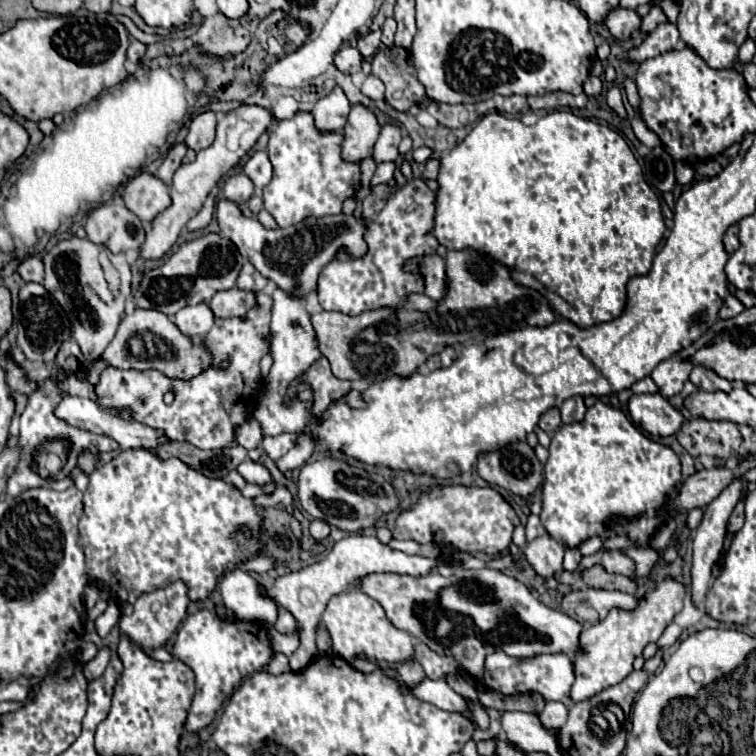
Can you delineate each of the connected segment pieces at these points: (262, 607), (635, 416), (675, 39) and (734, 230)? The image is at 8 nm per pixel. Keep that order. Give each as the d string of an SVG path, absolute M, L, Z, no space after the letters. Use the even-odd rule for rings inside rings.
M234 569L220 579L220 591L224 605L238 615L238 619L256 619L274 625L278 617L278 607L272 599L260 595L260 585L246 571Z
M632 395L628 401L630 419L634 425L654 437L676 435L688 421L668 399L662 395Z
M664 23L664 25L658 25L646 39L640 47L634 47L630 49L628 53L628 59L630 61L644 61L644 59L650 59L650 57L658 57L662 53L668 53L668 51L674 51L680 47L680 33L676 29L676 25L672 23Z
M732 225L726 231L726 235L724 235L724 247L726 247L728 253L732 253L732 251L736 251L736 247L740 247L740 243L738 243L738 225Z

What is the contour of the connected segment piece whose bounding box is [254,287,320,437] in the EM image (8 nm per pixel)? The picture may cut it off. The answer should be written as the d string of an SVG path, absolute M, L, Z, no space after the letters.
M280 287L274 289L272 293L274 307L272 307L272 323L270 323L270 335L272 335L272 345L270 353L274 357L274 365L264 381L262 395L258 399L258 405L254 409L254 419L258 421L262 435L280 435L284 431L300 431L308 425L310 421L310 403L312 403L312 391L306 385L300 385L298 397L286 407L284 405L284 395L292 379L296 379L302 371L306 371L316 359L320 359L320 349L316 341L316 333L310 321L310 313L306 309L306 297L296 297L290 291L284 291Z

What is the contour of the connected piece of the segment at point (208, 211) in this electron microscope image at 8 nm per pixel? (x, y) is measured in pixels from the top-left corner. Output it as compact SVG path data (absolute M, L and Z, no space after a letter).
M210 195L210 197L206 199L202 211L200 211L196 217L192 217L192 219L188 221L188 225L186 225L188 231L198 231L198 229L208 227L208 223L212 221L212 215L214 215L214 197Z

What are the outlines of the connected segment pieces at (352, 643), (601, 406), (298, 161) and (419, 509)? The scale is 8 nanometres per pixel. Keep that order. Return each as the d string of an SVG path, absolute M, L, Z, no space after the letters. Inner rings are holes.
M346 591L346 593L334 595L322 615L322 623L330 631L334 653L346 661L354 657L362 657L368 661L392 665L392 663L408 661L414 653L412 635L396 629L384 615L384 609L380 607L380 603L376 603L362 591Z
M596 401L596 405L586 411L586 417L580 423L562 425L552 437L552 443L548 447L550 457L544 465L544 485L540 489L544 505L540 519L546 531L566 547L578 547L584 539L592 535L600 537L628 535L632 539L638 539L642 547L646 547L646 541L664 521L664 517L660 517L660 507L666 495L672 493L676 483L680 481L680 459L670 447L648 439L634 425L622 421L628 421L628 417L622 411L612 409L602 401ZM610 515L630 517L630 525L604 527Z
M298 111L292 119L284 119L270 133L268 141L268 157L274 165L274 177L264 187L264 209L276 219L280 227L290 227L302 223L306 217L324 217L324 215L340 215L342 203L360 189L360 163L350 163L342 159L342 141L344 135L340 131L320 131L314 125L314 117L308 111Z
M456 485L456 487L442 487L442 489L432 487L426 493L422 493L418 503L410 511L400 513L392 533L394 533L394 539L414 539L418 543L432 543L436 539L436 535L442 533L442 541L456 545L460 551L484 551L486 555L498 555L512 543L512 531L518 523L520 521L518 521L514 509L494 489Z

